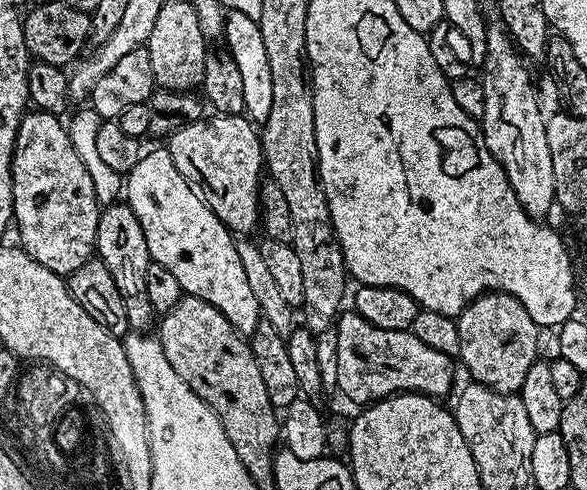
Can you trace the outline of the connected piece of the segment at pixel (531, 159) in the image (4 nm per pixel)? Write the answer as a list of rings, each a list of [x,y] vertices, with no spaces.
[[[491,20],[487,24],[487,43],[485,44],[485,60],[481,64],[481,81],[485,88],[485,116],[481,120],[481,142],[487,147],[487,153],[493,155],[501,164],[503,177],[509,180],[511,192],[517,196],[521,208],[529,217],[543,220],[556,205],[555,181],[553,180],[553,156],[549,156],[549,140],[545,113],[539,107],[539,98],[535,95],[535,86],[531,83],[531,74],[523,67],[525,58],[516,49],[502,21]]]

